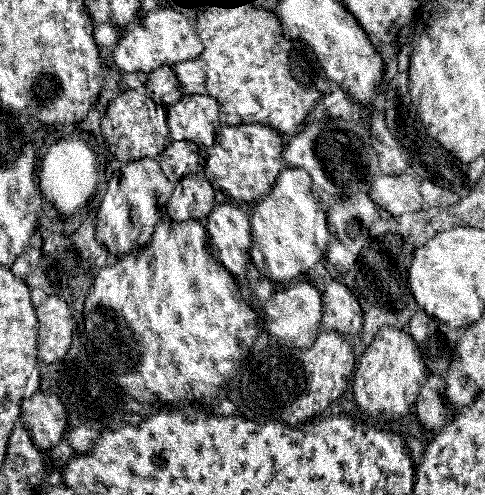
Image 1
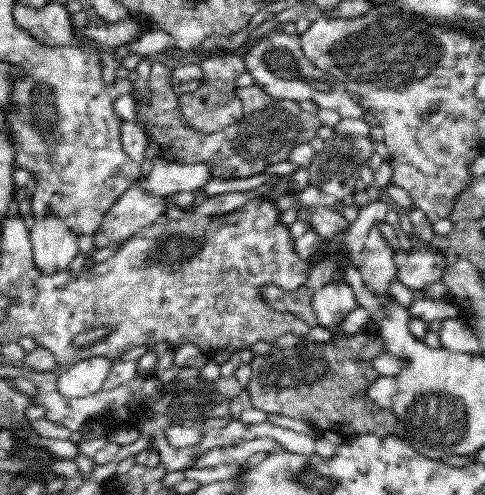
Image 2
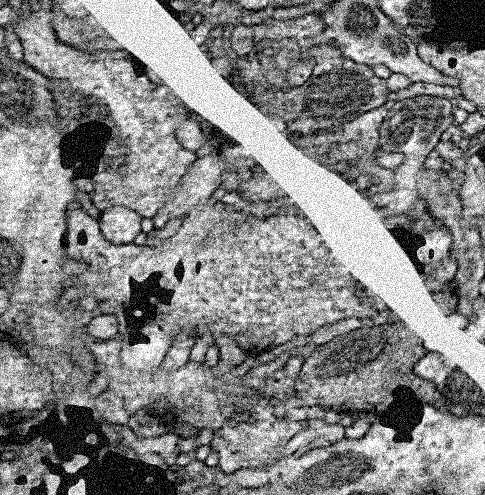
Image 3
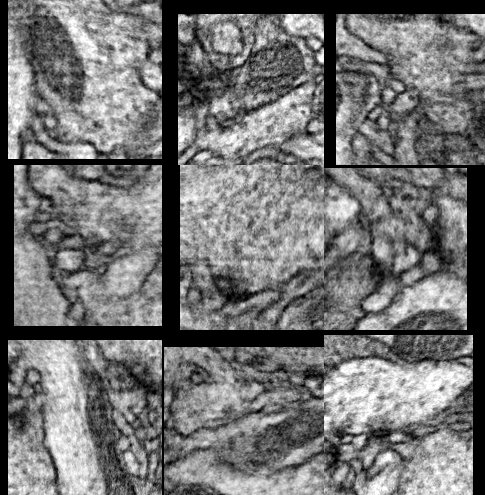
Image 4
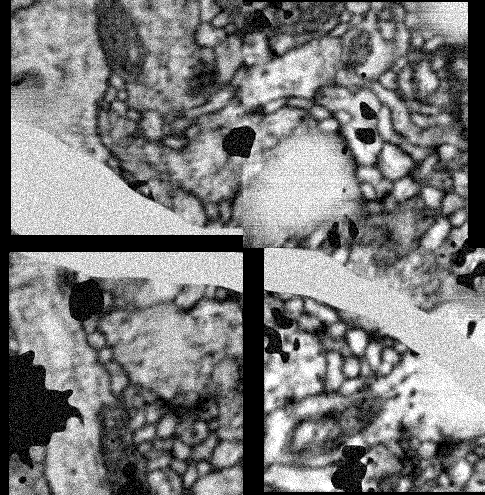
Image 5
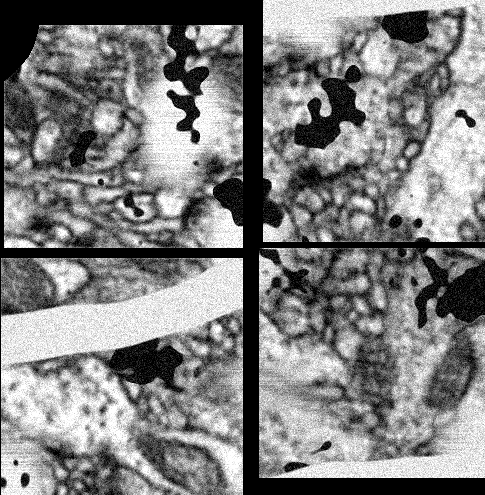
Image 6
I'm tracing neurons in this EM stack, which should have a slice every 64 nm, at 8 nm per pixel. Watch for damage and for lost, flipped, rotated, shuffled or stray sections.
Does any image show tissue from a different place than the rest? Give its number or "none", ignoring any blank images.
1

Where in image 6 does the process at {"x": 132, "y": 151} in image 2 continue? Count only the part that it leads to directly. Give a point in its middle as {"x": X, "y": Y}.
{"x": 370, "y": 326}

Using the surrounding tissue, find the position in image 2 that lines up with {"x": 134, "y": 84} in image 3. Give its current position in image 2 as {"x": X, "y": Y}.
{"x": 88, "y": 78}

